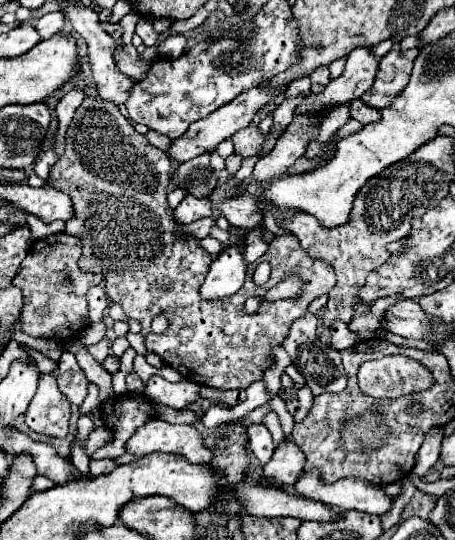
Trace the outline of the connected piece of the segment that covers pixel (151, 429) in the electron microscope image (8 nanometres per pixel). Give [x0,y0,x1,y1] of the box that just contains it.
[126,419,212,463]

